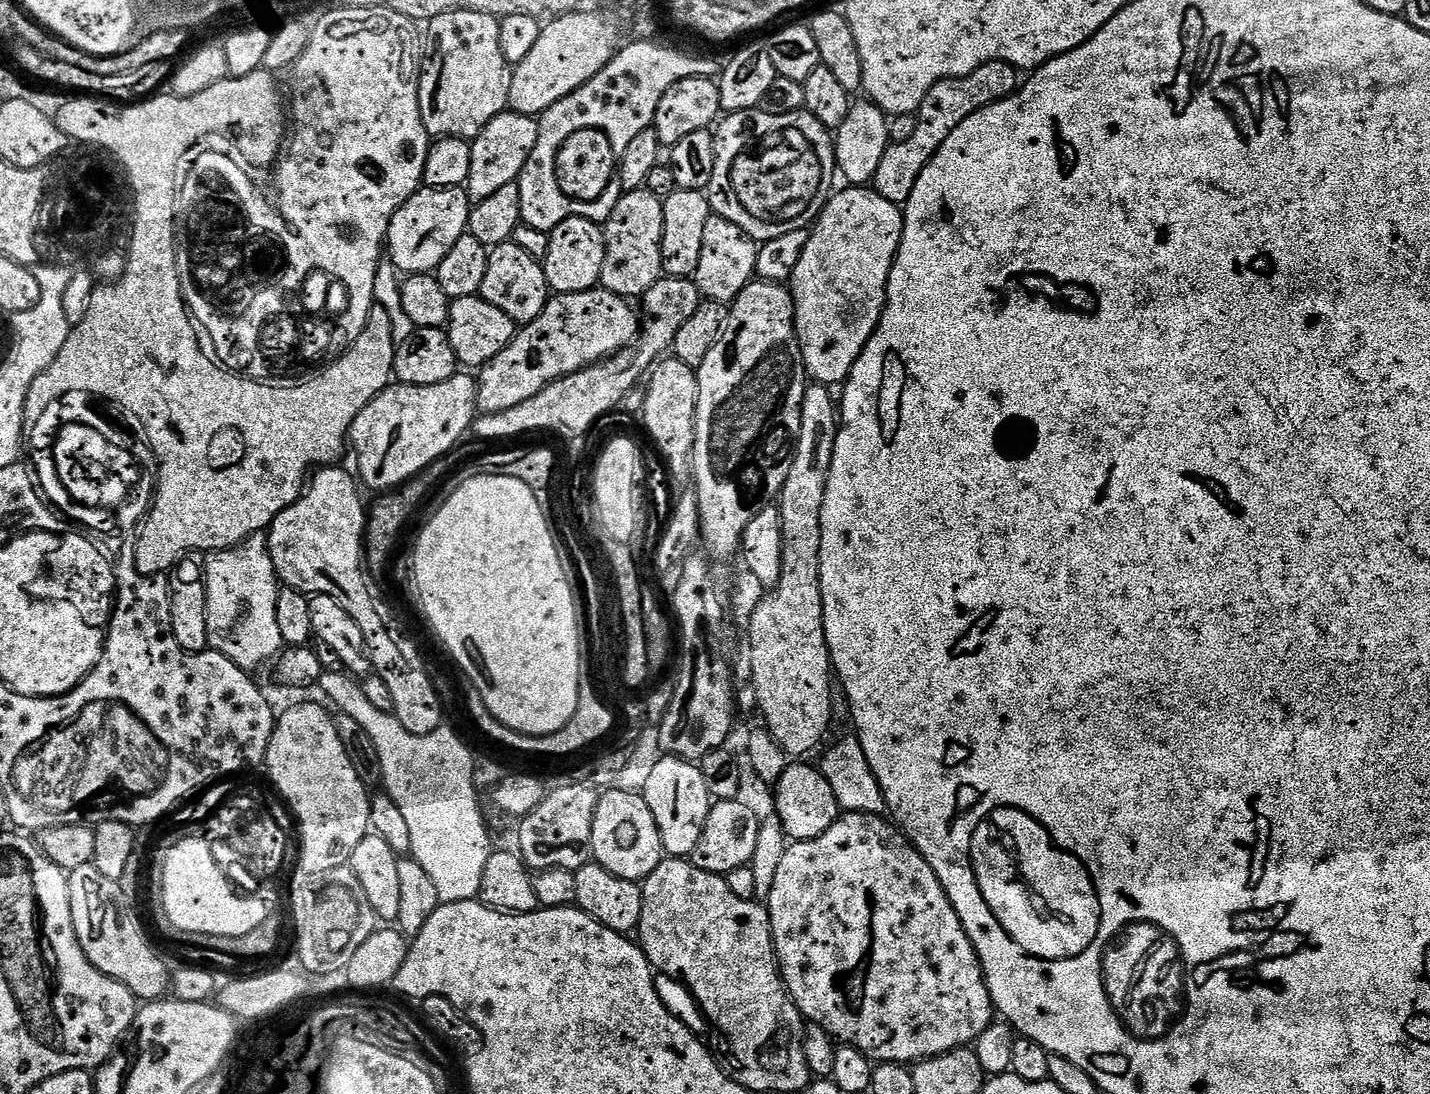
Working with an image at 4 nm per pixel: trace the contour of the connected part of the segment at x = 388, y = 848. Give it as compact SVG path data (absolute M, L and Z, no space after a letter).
M372 830L360 842L353 856L348 860L347 867L352 868L354 874L358 874L358 882L362 882L362 886L366 890L366 898L370 898L370 906L374 906L376 915L381 921L396 922L394 921L396 919L397 921L407 919L422 922L425 912L418 900L412 901L410 908L400 914L400 907L404 904L401 890L404 892L420 892L424 888L426 890L429 887L428 877L423 867L412 858L406 859L407 861L398 868L393 851L395 851L394 846L386 842L379 832Z

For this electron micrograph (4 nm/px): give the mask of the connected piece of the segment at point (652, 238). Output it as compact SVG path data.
M648 186L624 192L616 204L616 216L624 220L616 240L614 236L614 252L620 255L620 269L610 283L611 291L619 292L625 298L643 297L666 272L664 257L664 231L666 230L666 214L661 193L651 192Z

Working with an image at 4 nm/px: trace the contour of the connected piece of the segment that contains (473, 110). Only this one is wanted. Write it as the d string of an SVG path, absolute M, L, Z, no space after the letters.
M459 8L458 10L450 10L446 14L438 14L437 16L431 17L430 20L430 32L436 40L440 43L440 77L436 80L436 112L449 124L452 128L472 128L475 129L477 126L483 126L488 124L493 120L499 112L505 111L509 107L512 98L512 82L514 79L514 68L508 61L510 61L510 56L505 52L504 40L506 35L505 25L501 22L497 13L492 10L485 10L483 8Z

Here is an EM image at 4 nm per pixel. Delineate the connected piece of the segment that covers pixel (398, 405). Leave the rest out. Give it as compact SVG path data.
M457 374L437 384L393 383L382 394L378 394L364 408L363 419L368 420L368 452L380 467L380 480L385 489L391 490L416 476L426 466L457 447L456 443L475 425L478 419L476 399L480 392L472 376Z

